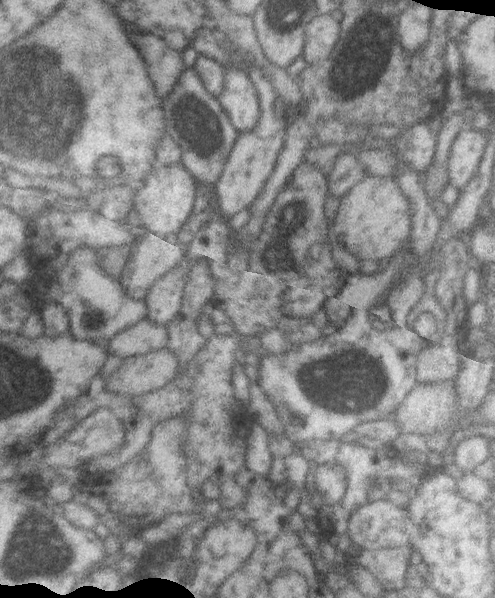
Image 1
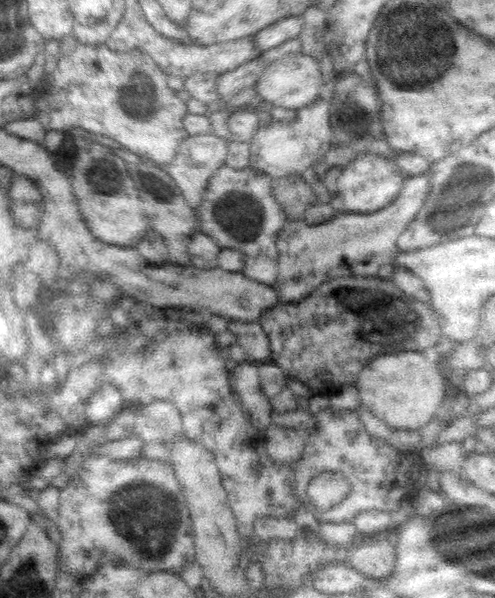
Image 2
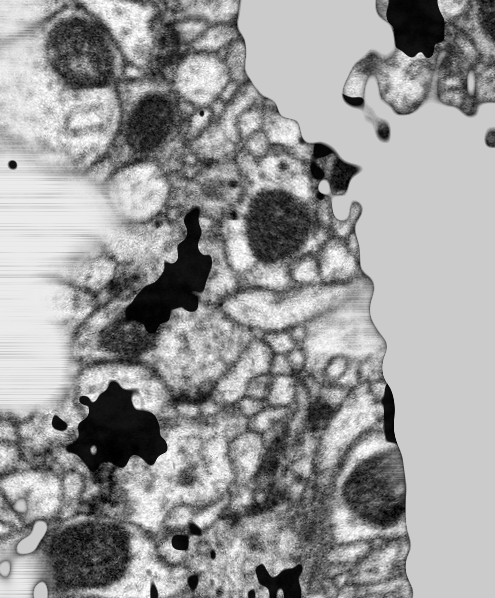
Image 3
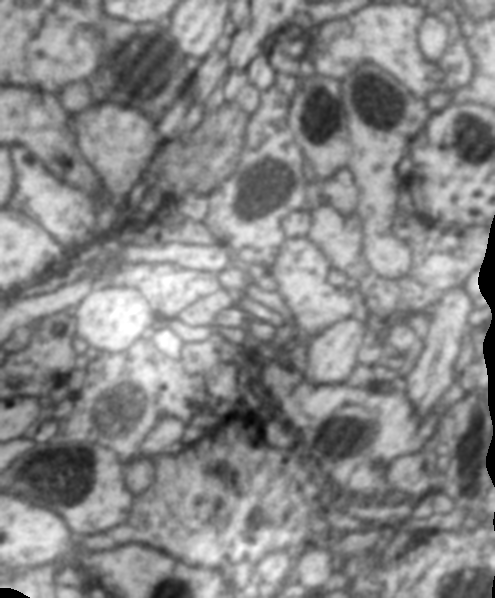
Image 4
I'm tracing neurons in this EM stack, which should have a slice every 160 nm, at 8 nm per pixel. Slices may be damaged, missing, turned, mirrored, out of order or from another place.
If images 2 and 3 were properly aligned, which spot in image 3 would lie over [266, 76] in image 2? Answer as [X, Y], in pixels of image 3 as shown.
[224, 66]

